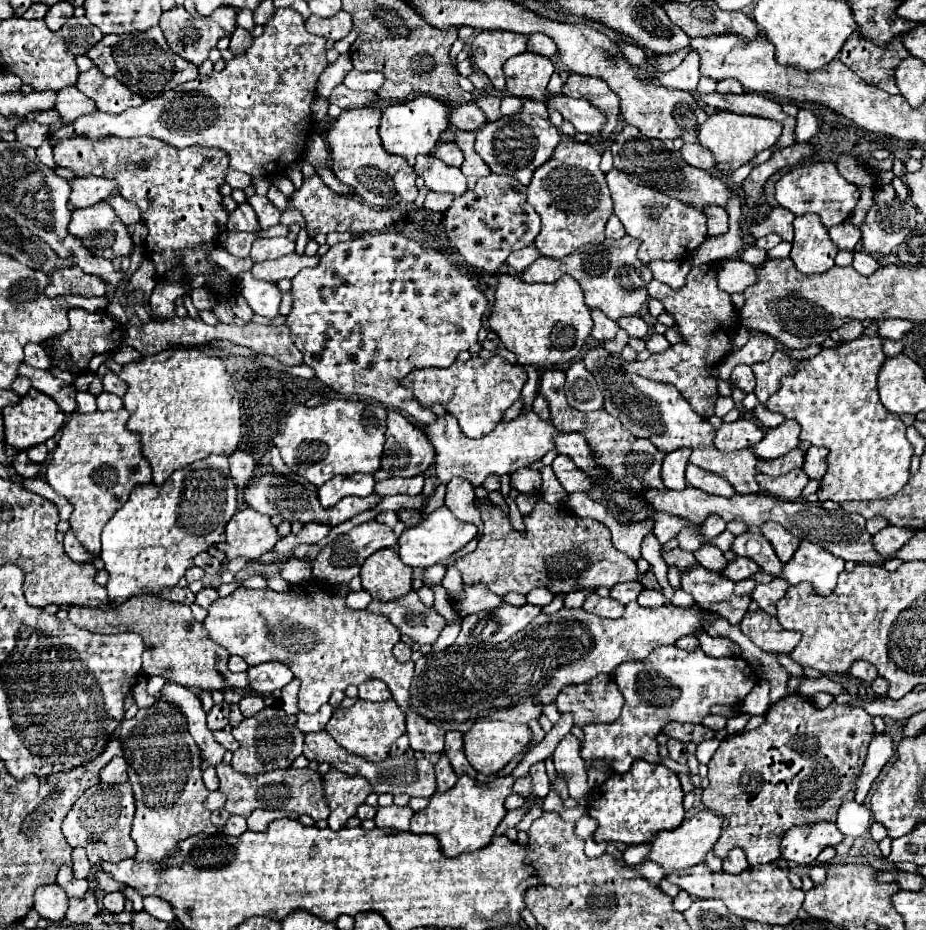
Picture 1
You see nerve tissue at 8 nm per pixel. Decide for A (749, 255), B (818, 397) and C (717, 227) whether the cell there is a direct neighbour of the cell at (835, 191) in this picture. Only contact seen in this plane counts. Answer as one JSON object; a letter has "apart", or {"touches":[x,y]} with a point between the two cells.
{"A":"apart","B":"apart","C":"apart"}

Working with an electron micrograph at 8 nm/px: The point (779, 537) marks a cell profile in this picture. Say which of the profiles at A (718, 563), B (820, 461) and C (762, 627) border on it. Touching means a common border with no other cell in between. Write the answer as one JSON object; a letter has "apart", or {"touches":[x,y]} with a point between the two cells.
{"A":"apart","B":"apart","C":"apart"}

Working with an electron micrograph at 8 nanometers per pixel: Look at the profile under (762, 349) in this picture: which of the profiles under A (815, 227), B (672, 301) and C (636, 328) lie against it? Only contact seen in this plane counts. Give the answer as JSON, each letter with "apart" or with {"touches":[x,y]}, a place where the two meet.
{"A":"apart","B":{"touches":[726,357]},"C":"apart"}

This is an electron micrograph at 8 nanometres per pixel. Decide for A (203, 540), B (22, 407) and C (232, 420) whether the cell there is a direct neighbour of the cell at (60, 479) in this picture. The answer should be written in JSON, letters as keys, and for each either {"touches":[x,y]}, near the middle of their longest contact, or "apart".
{"A":{"touches":[115,511]},"B":{"touches":[63,424]},"C":{"touches":[140,441]}}

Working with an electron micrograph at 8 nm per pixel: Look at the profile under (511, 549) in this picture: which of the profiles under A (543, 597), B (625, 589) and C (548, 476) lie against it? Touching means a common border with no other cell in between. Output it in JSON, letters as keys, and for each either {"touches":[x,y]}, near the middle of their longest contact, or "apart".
{"A":{"touches":[542,587]},"B":{"touches":[624,582]},"C":{"touches":[548,501]}}

